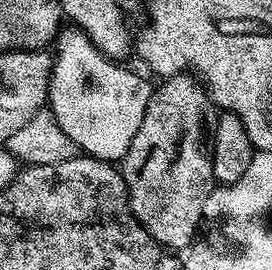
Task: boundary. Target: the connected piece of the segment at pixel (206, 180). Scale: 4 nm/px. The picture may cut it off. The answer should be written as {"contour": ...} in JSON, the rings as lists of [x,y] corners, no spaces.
{"contour":[[[189,73],[173,74],[161,85],[159,90],[157,87],[151,93],[148,108],[144,108],[144,120],[140,120],[140,128],[136,128],[136,136],[132,136],[132,144],[120,160],[120,169],[122,179],[126,181],[126,191],[130,194],[132,212],[148,236],[167,251],[185,252],[196,241],[194,233],[204,219],[206,201],[215,185],[211,147],[208,145],[208,118],[206,122],[206,109],[211,109],[212,103],[205,85]]]}

